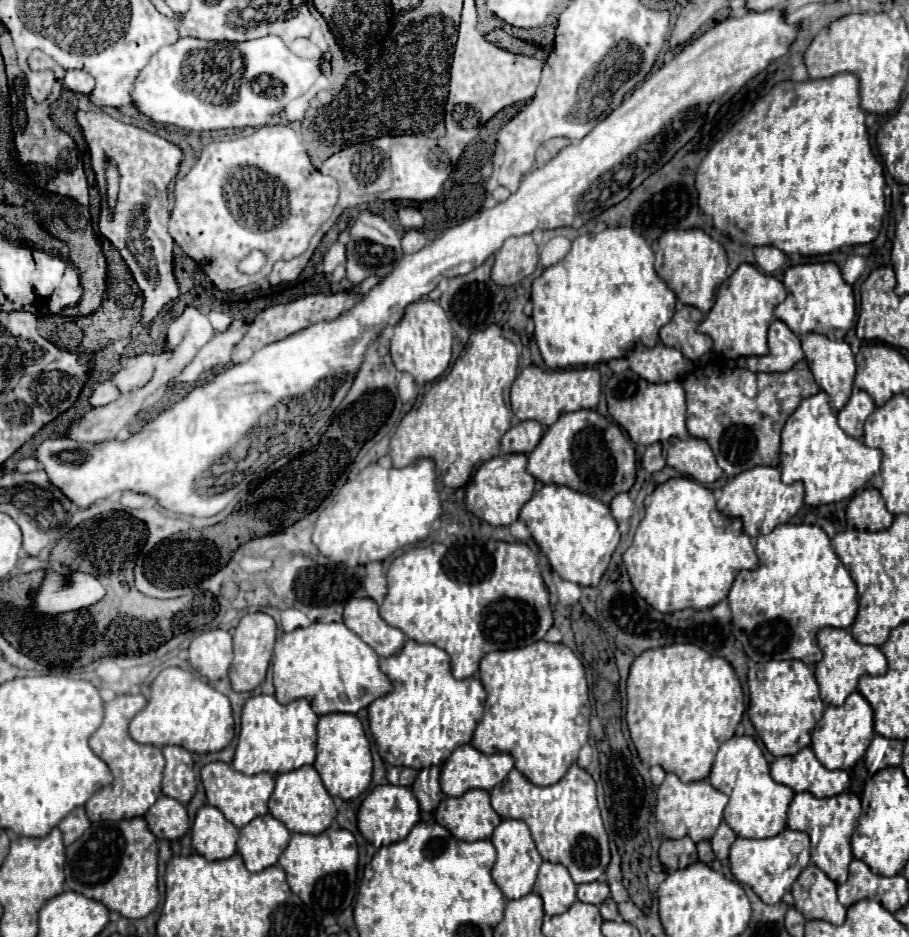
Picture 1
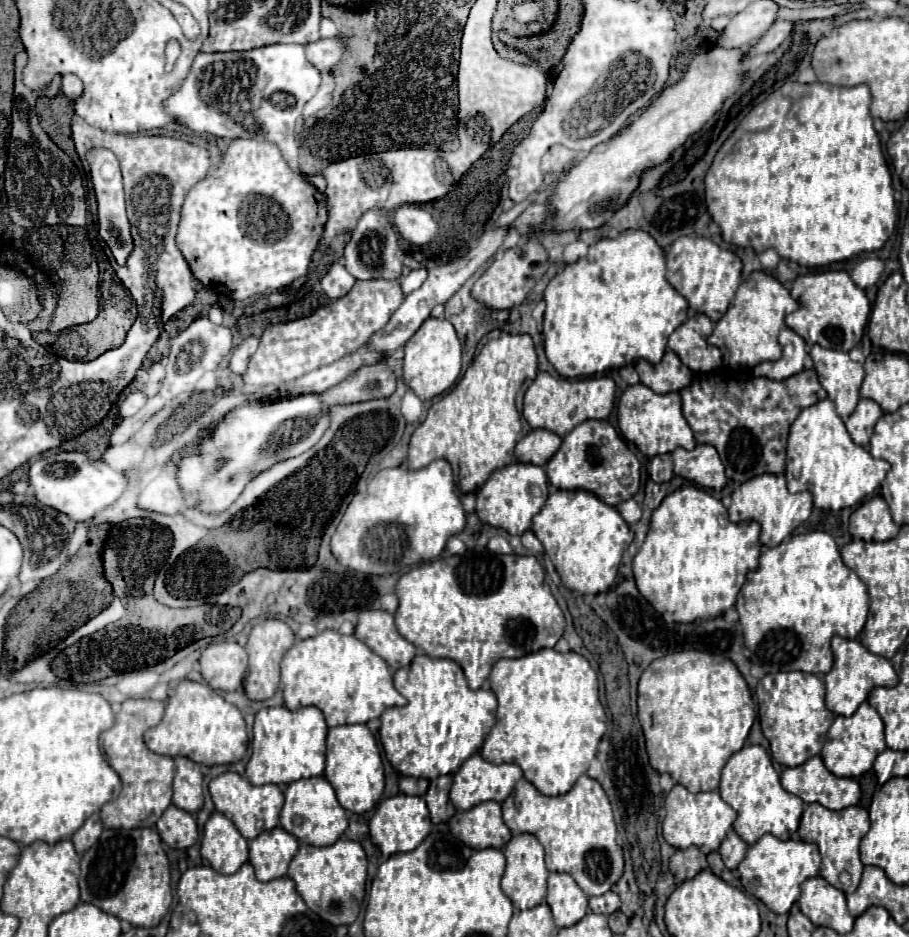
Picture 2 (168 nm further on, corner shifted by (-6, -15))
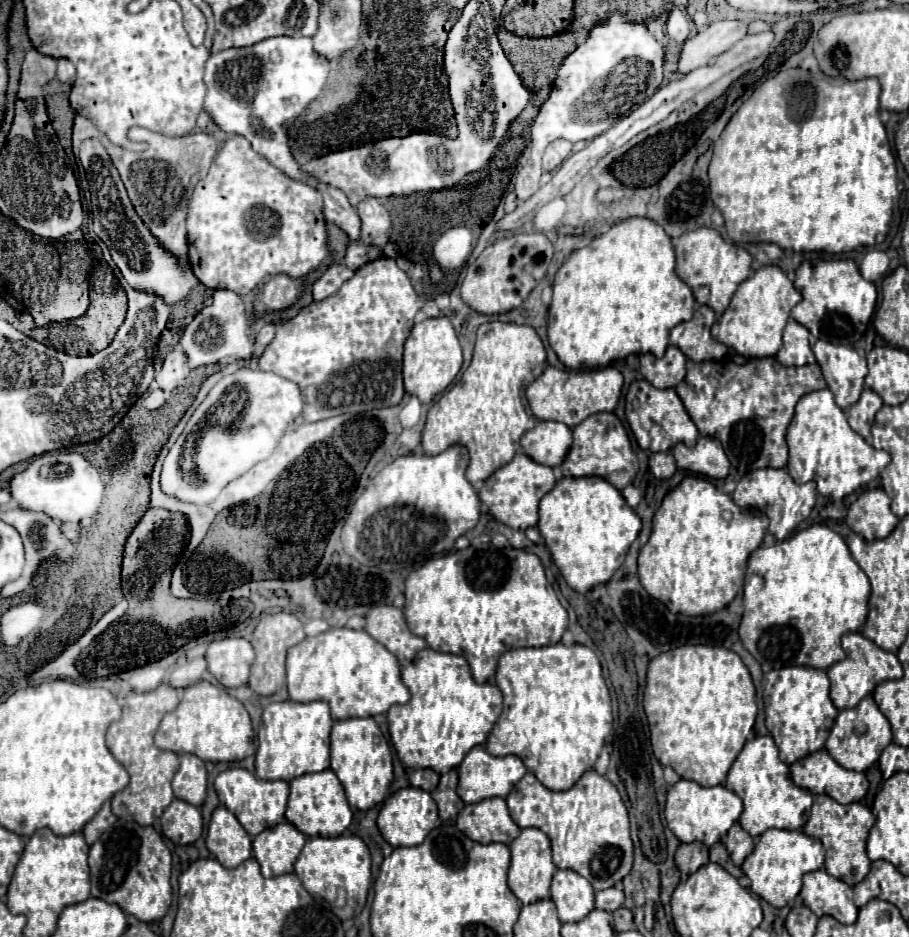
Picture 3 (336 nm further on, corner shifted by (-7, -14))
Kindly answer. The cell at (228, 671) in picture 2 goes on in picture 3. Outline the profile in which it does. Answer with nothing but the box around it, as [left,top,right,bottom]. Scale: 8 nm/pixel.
[206,638,254,688]

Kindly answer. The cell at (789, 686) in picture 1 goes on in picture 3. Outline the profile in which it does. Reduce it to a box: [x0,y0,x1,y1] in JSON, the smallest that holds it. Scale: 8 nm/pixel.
[763,666,838,764]

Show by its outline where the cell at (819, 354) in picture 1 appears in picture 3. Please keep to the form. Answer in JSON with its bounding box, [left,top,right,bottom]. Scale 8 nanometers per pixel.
[812,340,868,410]

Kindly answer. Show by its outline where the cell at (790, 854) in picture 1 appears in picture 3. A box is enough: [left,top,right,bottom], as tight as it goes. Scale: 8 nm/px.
[742,828,824,908]

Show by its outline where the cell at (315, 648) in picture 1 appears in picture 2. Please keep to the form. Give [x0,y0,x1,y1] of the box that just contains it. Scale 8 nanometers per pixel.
[281,626,407,727]

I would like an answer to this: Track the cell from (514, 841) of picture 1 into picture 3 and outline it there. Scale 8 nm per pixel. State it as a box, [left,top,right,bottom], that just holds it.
[508,828,556,904]

